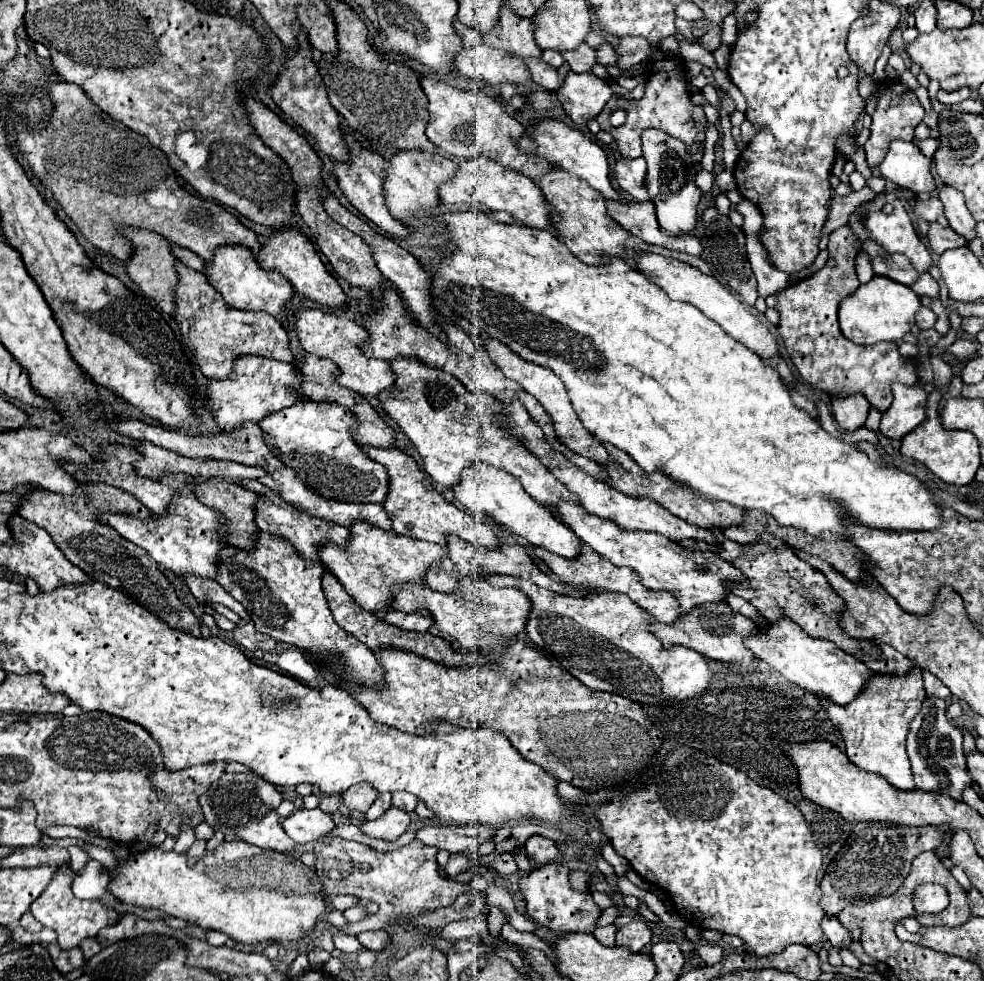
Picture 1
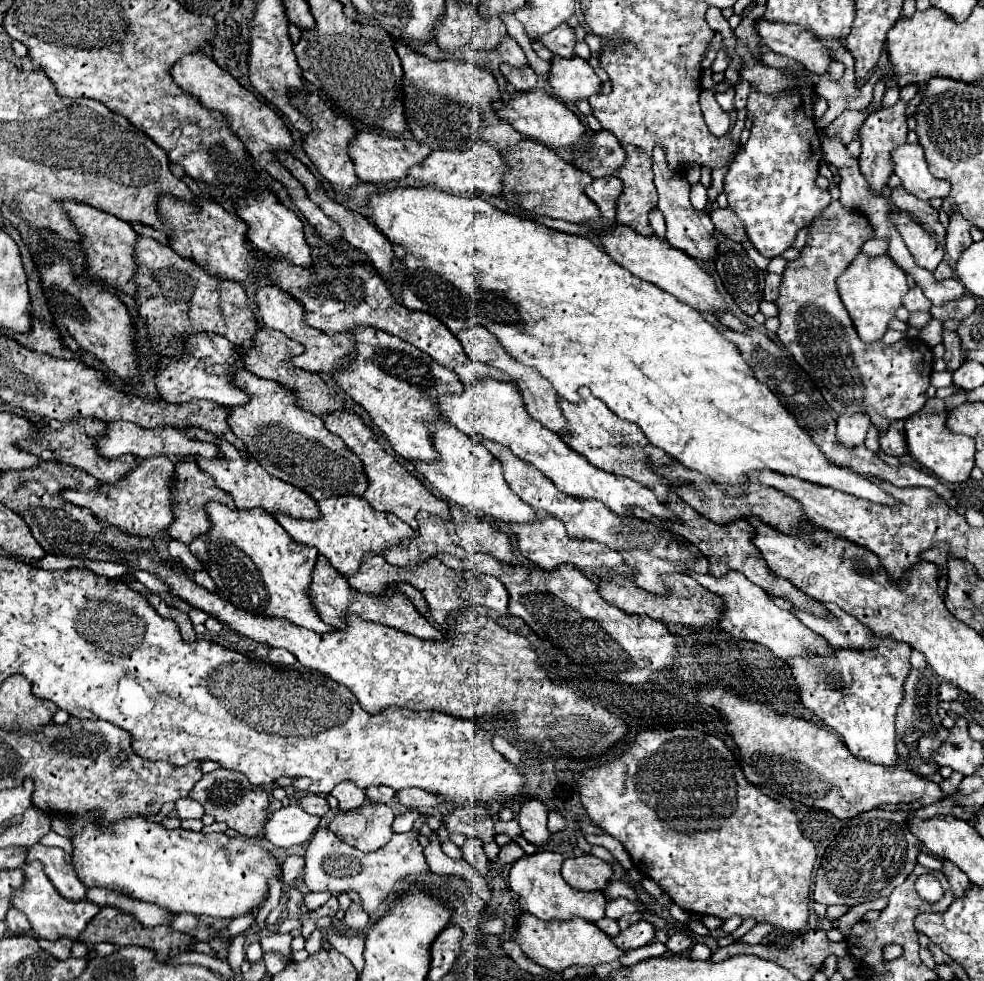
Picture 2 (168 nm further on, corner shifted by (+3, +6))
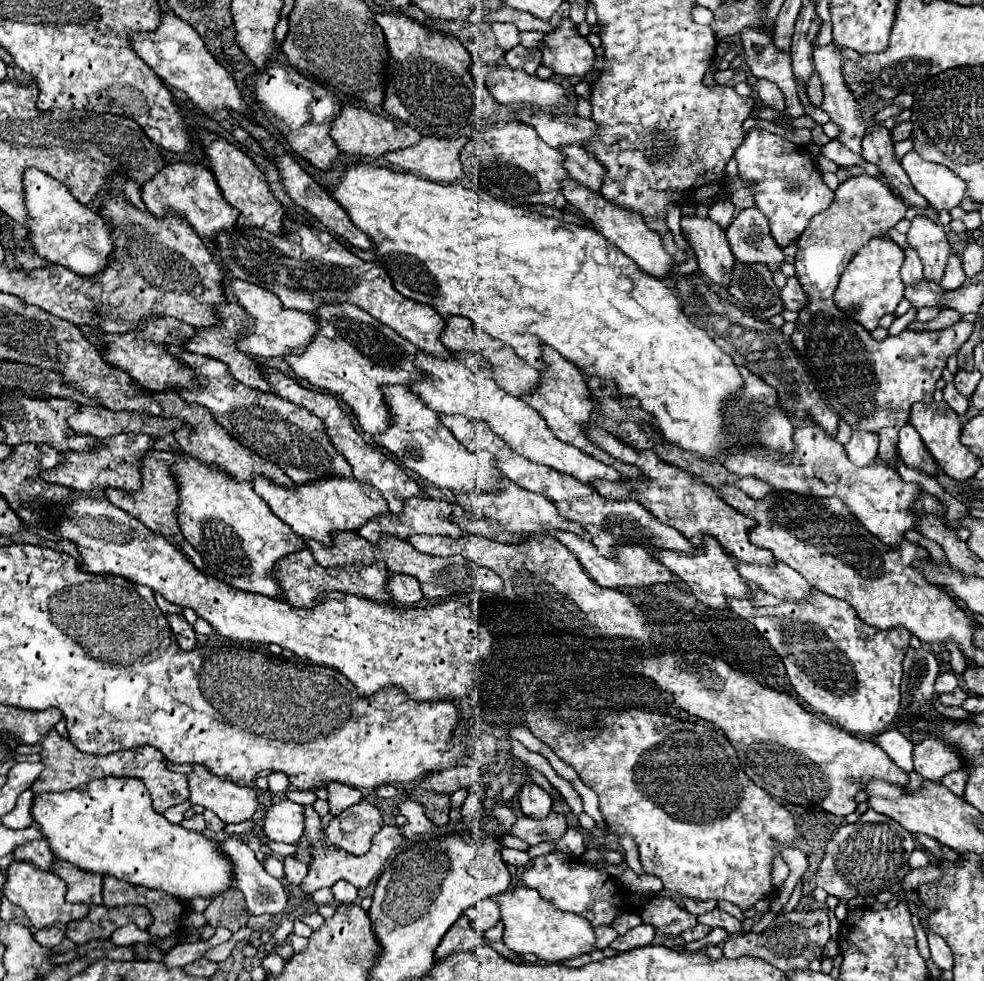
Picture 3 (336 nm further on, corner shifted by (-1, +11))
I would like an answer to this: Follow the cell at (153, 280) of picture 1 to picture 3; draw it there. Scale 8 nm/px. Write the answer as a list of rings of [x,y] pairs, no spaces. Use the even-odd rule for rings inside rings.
[[[29,168],[23,178],[25,186],[25,206],[29,210],[29,236],[35,244],[39,256],[53,264],[61,264],[75,274],[95,276],[103,272],[111,260],[111,250],[115,248],[111,240],[111,226],[105,224],[99,212],[93,212],[85,204],[79,204],[71,192],[51,176]]]

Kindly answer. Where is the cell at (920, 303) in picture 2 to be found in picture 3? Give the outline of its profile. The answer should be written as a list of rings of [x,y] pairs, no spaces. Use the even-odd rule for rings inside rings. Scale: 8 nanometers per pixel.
[[[911,246],[905,248],[905,262],[901,268],[901,280],[905,286],[915,286],[923,280],[923,264]]]

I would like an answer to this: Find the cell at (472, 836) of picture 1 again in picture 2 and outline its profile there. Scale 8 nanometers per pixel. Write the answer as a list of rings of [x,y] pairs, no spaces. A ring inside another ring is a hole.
[[[511,819],[509,823],[497,821],[497,823],[495,823],[495,833],[505,833],[505,835],[509,835],[511,839],[515,839],[515,837],[519,837],[519,835],[521,835],[521,829],[519,829],[517,819]]]

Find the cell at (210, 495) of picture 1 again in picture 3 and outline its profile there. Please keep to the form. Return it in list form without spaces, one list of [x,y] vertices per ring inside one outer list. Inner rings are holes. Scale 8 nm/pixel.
[[[159,450],[147,452],[143,458],[143,464],[141,464],[141,476],[143,476],[141,490],[135,494],[121,492],[121,490],[105,490],[109,502],[119,506],[121,510],[129,512],[133,518],[139,518],[155,534],[161,534],[161,536],[179,534],[181,528],[179,528],[179,520],[175,516],[175,508],[179,506],[179,484],[175,482],[175,474],[171,474],[175,460],[177,460],[177,454],[173,454],[173,452],[159,452]]]

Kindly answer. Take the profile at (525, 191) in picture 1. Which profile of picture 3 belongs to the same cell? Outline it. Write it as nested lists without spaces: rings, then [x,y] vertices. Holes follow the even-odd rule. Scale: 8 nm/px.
[[[433,136],[423,138],[417,146],[389,152],[385,160],[403,172],[413,172],[433,182],[451,184],[463,176],[463,164],[459,160],[465,140],[439,140]]]

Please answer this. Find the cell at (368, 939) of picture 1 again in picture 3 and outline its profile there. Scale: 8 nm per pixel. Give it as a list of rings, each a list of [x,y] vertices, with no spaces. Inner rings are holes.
[[[339,880],[333,886],[333,894],[335,894],[335,900],[341,904],[355,904],[359,898],[359,890],[353,884],[349,884],[347,880]]]

